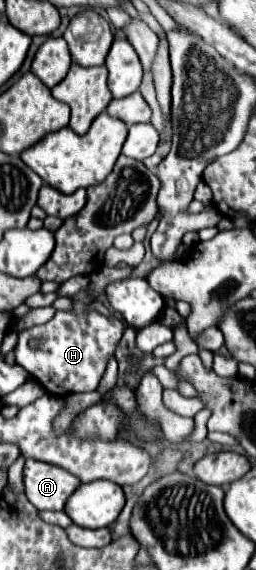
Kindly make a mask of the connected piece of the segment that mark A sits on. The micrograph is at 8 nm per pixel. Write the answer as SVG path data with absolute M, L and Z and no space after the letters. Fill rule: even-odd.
M27 460L23 470L25 496L37 510L63 510L69 496L81 486L79 478L55 464Z

